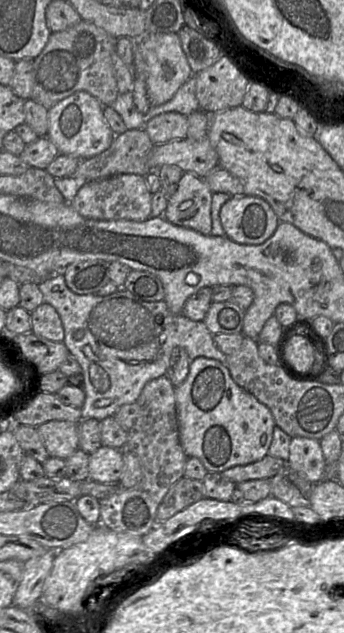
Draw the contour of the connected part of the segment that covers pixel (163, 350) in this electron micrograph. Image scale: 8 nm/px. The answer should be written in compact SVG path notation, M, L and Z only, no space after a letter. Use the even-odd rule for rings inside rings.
M63 273L56 274L38 286L44 302L52 305L59 314L64 329L63 343L82 368L85 392L85 401L81 408L82 420L94 418L102 421L114 416L119 407L136 402L148 382L166 375L171 354L176 347L184 348L191 361L198 357L206 357L226 364L227 355L216 346L214 335L205 323L193 321L182 313L171 313L164 300L143 301L125 288L119 288L107 296L79 295L68 288ZM78 330L84 331L81 339L75 338Z

